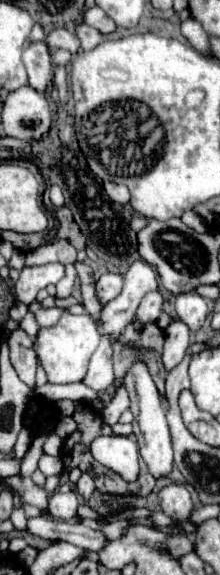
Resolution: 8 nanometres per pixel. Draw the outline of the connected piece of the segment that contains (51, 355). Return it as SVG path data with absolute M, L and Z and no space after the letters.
M68 313L58 321L58 325L40 329L34 347L50 383L76 383L84 379L88 371L88 361L96 351L98 341L100 341L100 335L96 333L96 323L88 313L82 313L82 315Z

